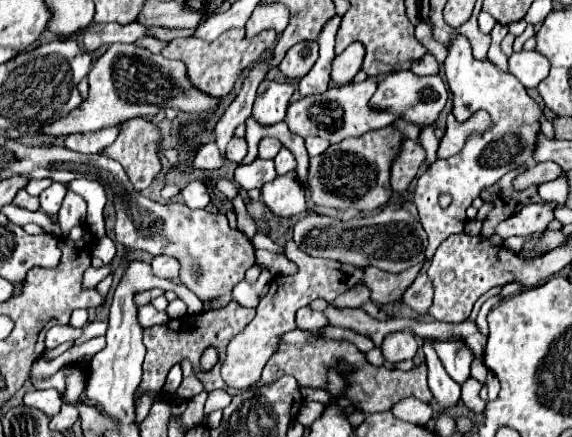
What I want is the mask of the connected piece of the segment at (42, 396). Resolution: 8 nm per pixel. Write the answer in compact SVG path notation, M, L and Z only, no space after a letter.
M34 389L34 391L28 391L24 395L24 405L26 407L36 407L40 411L44 411L48 417L56 415L60 411L60 405L62 405L62 397L60 393L56 393L56 389Z

